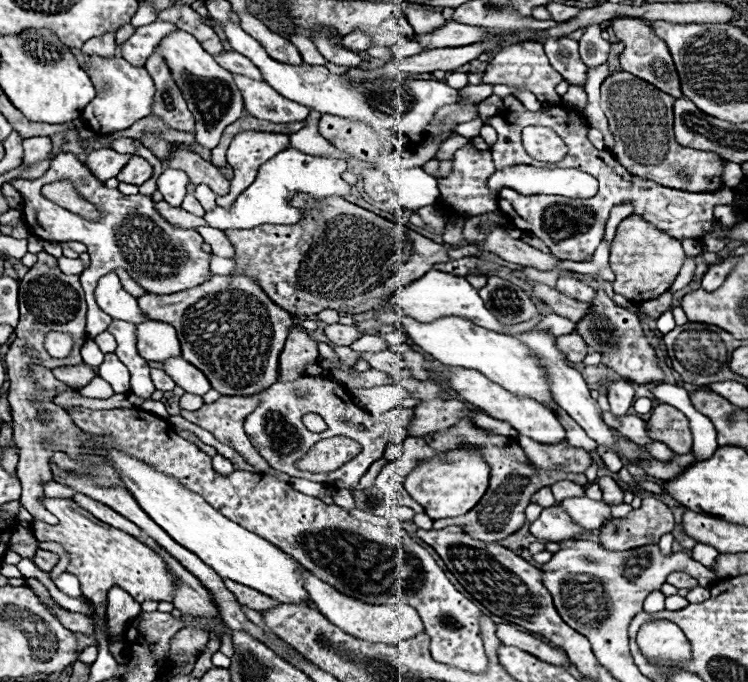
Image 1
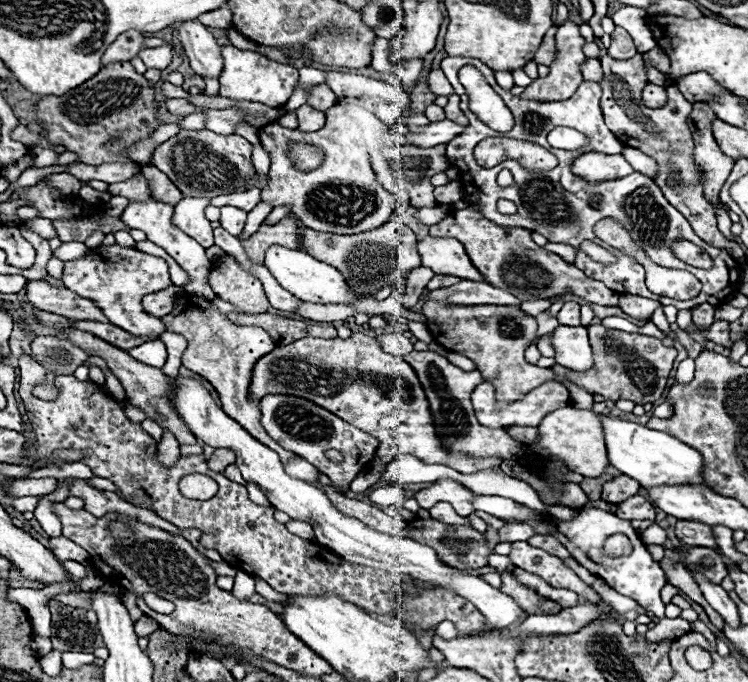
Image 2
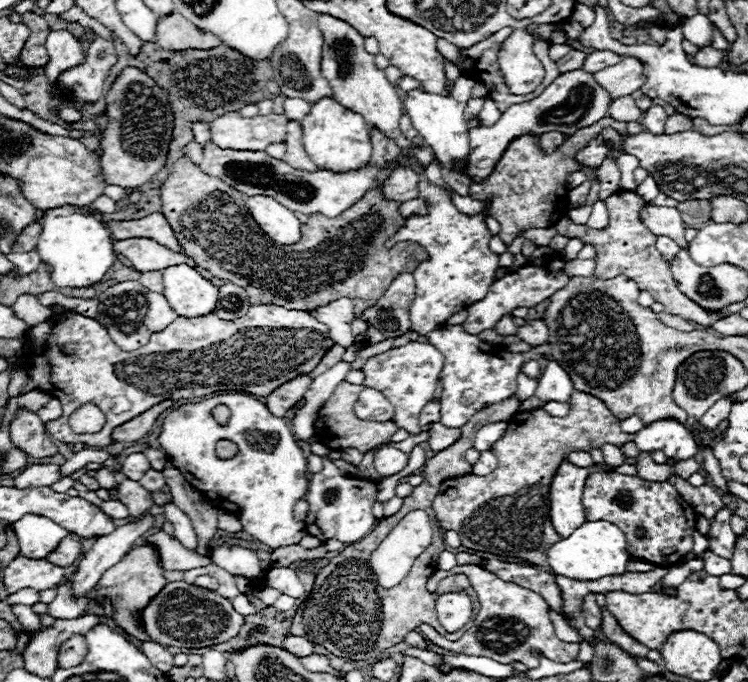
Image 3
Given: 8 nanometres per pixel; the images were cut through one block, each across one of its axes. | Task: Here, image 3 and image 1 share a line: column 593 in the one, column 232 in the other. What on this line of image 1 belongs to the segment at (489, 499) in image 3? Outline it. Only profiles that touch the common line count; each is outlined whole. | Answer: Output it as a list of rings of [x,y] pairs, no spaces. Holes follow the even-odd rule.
[[[252,394],[252,396],[220,396],[214,404],[204,404],[204,406],[202,406],[200,410],[196,410],[196,412],[182,410],[182,416],[184,416],[188,422],[192,422],[192,424],[196,424],[196,426],[212,432],[214,438],[220,440],[222,444],[228,444],[230,448],[234,448],[250,466],[256,468],[256,472],[266,472],[266,470],[270,470],[268,462],[262,460],[262,456],[258,454],[258,450],[252,446],[250,438],[248,438],[246,432],[244,432],[244,420],[246,420],[246,416],[248,416],[250,412],[254,412],[254,408],[258,406],[258,400],[260,400],[260,394]]]

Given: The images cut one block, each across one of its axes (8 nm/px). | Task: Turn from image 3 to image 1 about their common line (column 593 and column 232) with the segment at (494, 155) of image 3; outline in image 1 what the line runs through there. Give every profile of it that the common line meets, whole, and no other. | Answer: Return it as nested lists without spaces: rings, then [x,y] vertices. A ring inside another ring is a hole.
[[[174,30],[170,34],[166,34],[158,46],[158,52],[164,56],[166,64],[172,70],[172,76],[176,80],[176,84],[182,88],[184,100],[188,102],[190,112],[196,118],[196,140],[204,146],[204,148],[216,148],[222,132],[234,124],[238,118],[246,116],[246,108],[242,104],[242,92],[238,92],[232,72],[224,70],[214,56],[210,56],[208,52],[202,50],[202,46],[198,44],[198,40],[194,36],[190,36],[188,32],[182,30]]]

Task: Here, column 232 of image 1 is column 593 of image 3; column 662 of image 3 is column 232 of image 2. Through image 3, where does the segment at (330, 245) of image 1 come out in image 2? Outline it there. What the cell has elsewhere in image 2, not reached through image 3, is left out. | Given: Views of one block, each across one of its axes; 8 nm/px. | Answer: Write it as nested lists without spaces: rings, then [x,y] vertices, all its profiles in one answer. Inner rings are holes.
[[[232,256],[224,258],[220,268],[212,268],[208,284],[218,298],[230,302],[240,314],[262,314],[270,308],[260,280],[242,270]]]

